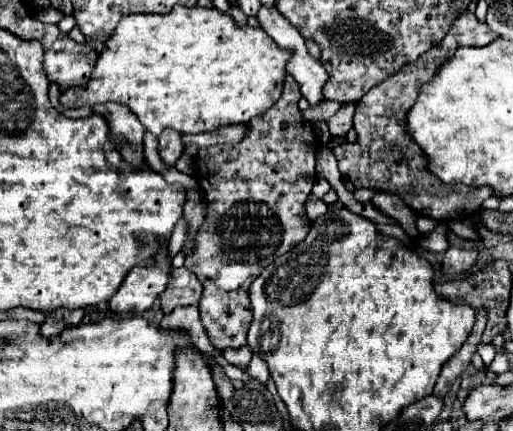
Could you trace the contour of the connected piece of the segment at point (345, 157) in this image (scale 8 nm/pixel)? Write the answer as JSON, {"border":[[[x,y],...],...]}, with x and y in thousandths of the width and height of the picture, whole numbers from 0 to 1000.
{"border":[[[842,109],[823,123],[815,142],[795,146],[772,174],[756,179],[729,206],[721,206],[702,239],[694,239],[690,262],[690,299],[698,309],[698,327],[671,332],[655,341],[647,355],[659,369],[659,392],[671,411],[698,434],[749,439],[756,448],[776,452],[811,499],[842,503],[846,513],[877,517],[889,508],[916,508],[940,471],[959,452],[959,439],[936,434],[920,439],[908,429],[869,429],[850,406],[830,392],[830,360],[819,341],[807,341],[803,323],[791,313],[791,258],[807,244],[819,216],[819,193],[838,188],[854,160],[854,128]]]}

